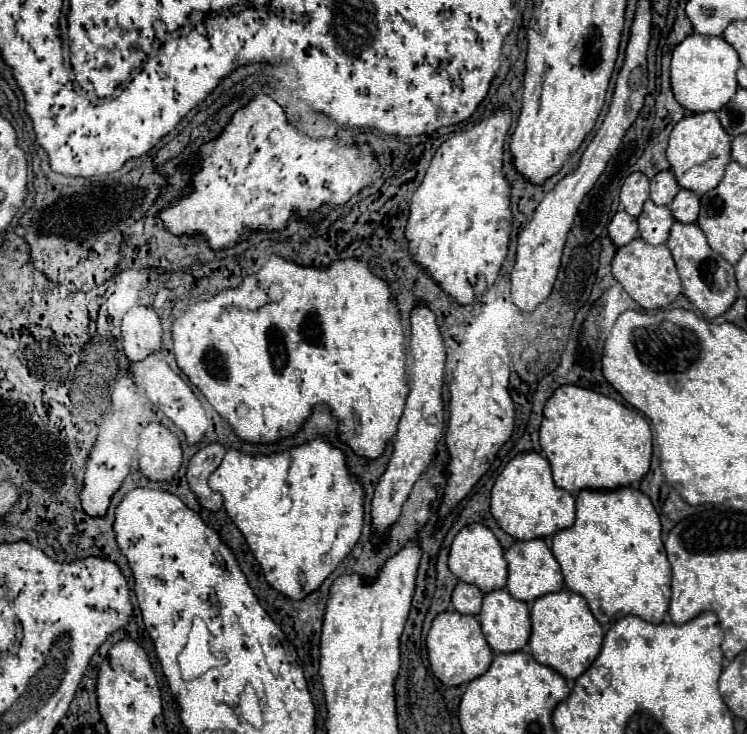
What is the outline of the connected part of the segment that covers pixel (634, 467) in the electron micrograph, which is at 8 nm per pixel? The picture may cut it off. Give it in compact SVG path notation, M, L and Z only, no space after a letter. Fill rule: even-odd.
M571 384L559 387L545 403L539 442L541 455L551 463L555 485L573 495L585 489L629 487L649 473L653 455L651 427L637 409Z

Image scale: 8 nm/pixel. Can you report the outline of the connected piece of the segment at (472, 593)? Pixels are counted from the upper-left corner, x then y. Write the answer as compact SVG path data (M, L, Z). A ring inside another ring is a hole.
M457 583L453 591L453 607L463 615L477 615L481 611L483 593L469 583Z

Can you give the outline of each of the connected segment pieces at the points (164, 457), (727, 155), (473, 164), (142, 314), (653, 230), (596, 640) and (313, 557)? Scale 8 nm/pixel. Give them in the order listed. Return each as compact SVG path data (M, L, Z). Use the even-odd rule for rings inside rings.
M151 423L139 441L139 471L149 481L171 481L181 467L181 445L175 433Z
M709 111L709 113L695 113L689 117L683 117L669 135L667 161L671 163L671 169L679 187L699 195L715 189L723 177L727 163L731 161L731 139L723 131L717 115Z
M497 109L493 117L481 121L479 125L475 125L473 129L469 131L461 131L461 133L455 133L453 137L449 137L435 153L429 169L427 169L427 175L423 179L423 183L419 185L419 189L415 191L413 199L411 199L411 205L409 205L409 219L407 219L407 225L405 225L405 239L409 241L409 251L413 253L413 261L417 261L417 265L421 265L421 269L425 269L425 273L449 295L455 299L455 303L459 305L471 305L475 303L487 289L491 283L495 283L497 275L499 275L499 269L507 257L507 245L509 245L509 233L511 233L511 209L509 209L509 183L507 179L503 177L501 173L501 167L503 167L503 143L505 143L505 135L509 131L509 125L512 123L512 117L509 115L507 109Z
M133 307L121 321L121 337L123 337L123 351L131 363L147 359L151 353L163 349L163 327L159 315L151 307Z
M647 199L641 215L637 217L639 237L649 245L663 245L669 237L673 221L675 219L667 207L655 205L651 199Z
M569 589L539 597L531 607L531 625L531 655L535 657L535 661L541 661L541 665L549 665L557 673L561 673L565 679L575 681L581 673L585 673L585 669L589 669L589 665L593 665L601 651L605 635L603 627L591 615L587 601Z
M313 439L307 445L267 457L249 457L229 449L219 469L209 477L209 487L223 495L227 515L243 533L267 583L289 599L303 599L317 591L359 541L363 527L363 487L349 475L343 453L323 439Z

